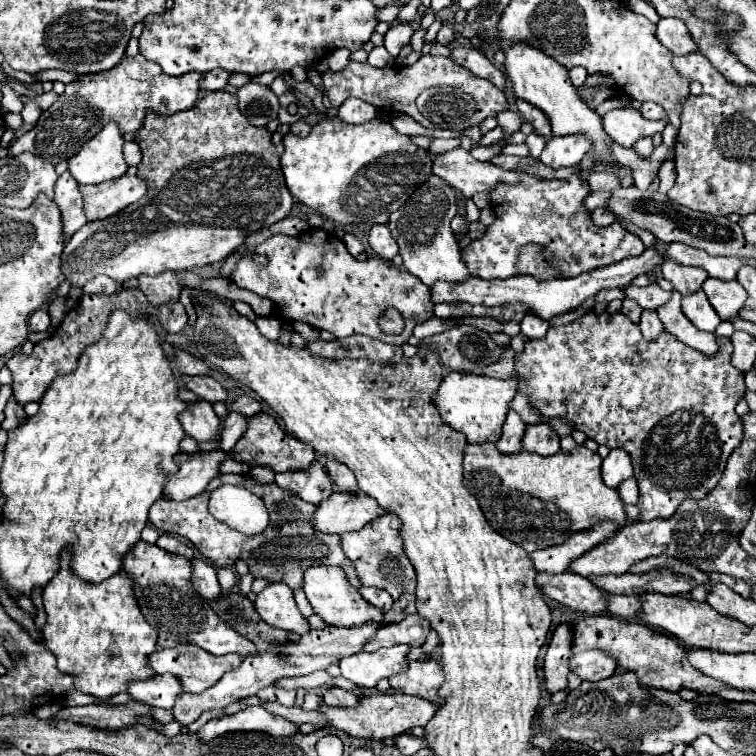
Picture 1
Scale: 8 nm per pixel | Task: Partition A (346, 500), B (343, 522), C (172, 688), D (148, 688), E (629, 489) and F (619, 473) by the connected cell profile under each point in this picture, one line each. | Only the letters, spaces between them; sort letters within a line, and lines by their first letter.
A B
C D
E
F

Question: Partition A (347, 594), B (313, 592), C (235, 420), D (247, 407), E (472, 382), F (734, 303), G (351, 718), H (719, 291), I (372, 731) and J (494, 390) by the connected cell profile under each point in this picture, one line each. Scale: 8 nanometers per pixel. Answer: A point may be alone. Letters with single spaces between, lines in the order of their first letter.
A B
C
D
E J
F H
G I

